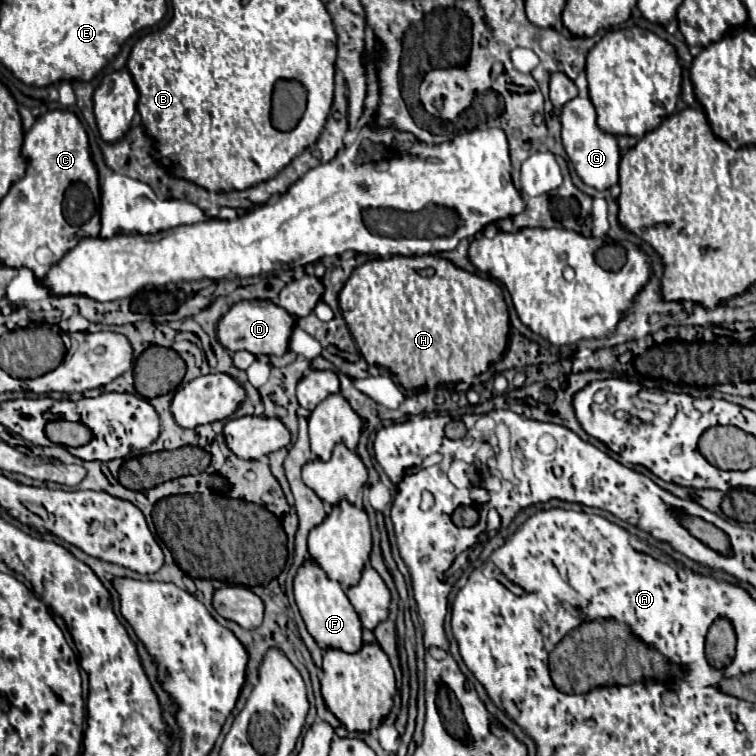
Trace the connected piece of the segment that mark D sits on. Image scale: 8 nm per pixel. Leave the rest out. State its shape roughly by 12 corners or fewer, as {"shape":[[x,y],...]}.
{"shape":[[241,300],[217,322],[229,352],[287,352],[293,316]]}

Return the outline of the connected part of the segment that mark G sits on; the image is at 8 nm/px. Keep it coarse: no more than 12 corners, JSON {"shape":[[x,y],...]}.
{"shape":[[593,102],[561,108],[563,148],[595,190],[619,182],[615,136],[597,126]]}

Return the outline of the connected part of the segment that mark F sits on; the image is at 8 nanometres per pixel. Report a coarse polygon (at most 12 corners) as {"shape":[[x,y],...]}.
{"shape":[[315,560],[293,592],[321,648],[357,652],[361,620],[345,588]]}

